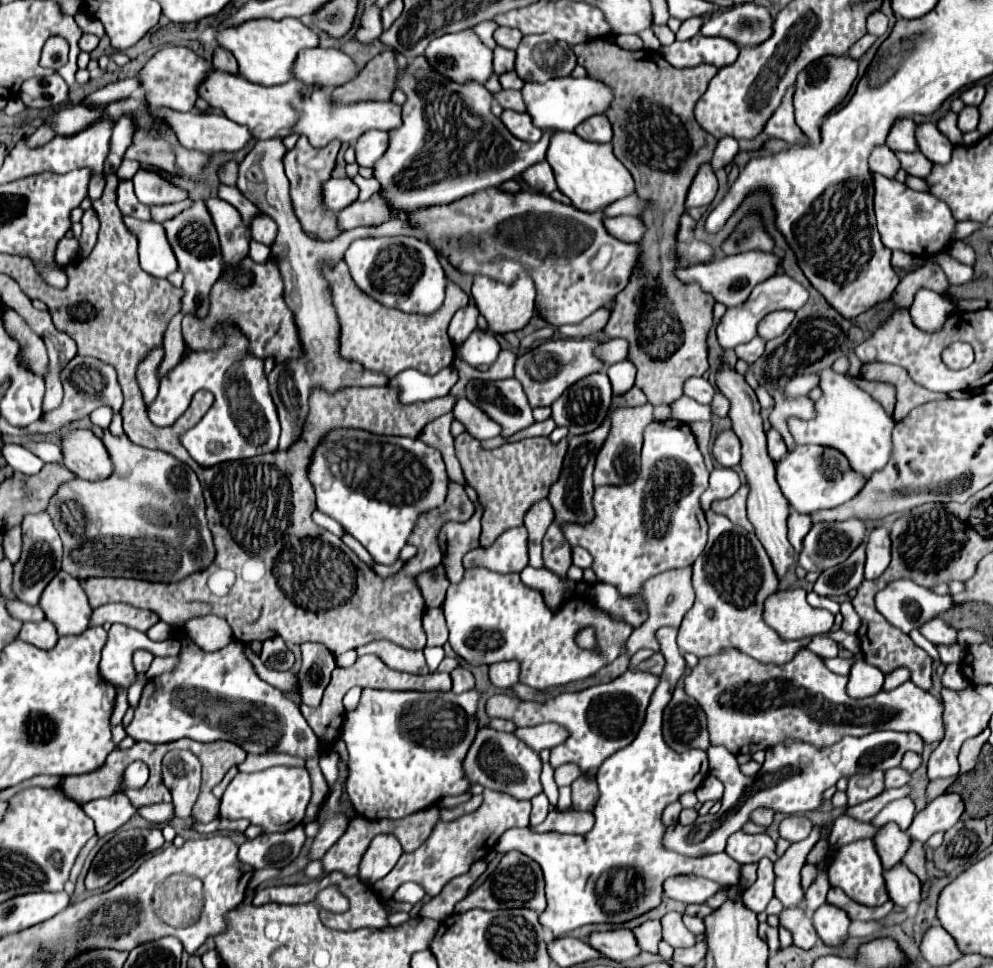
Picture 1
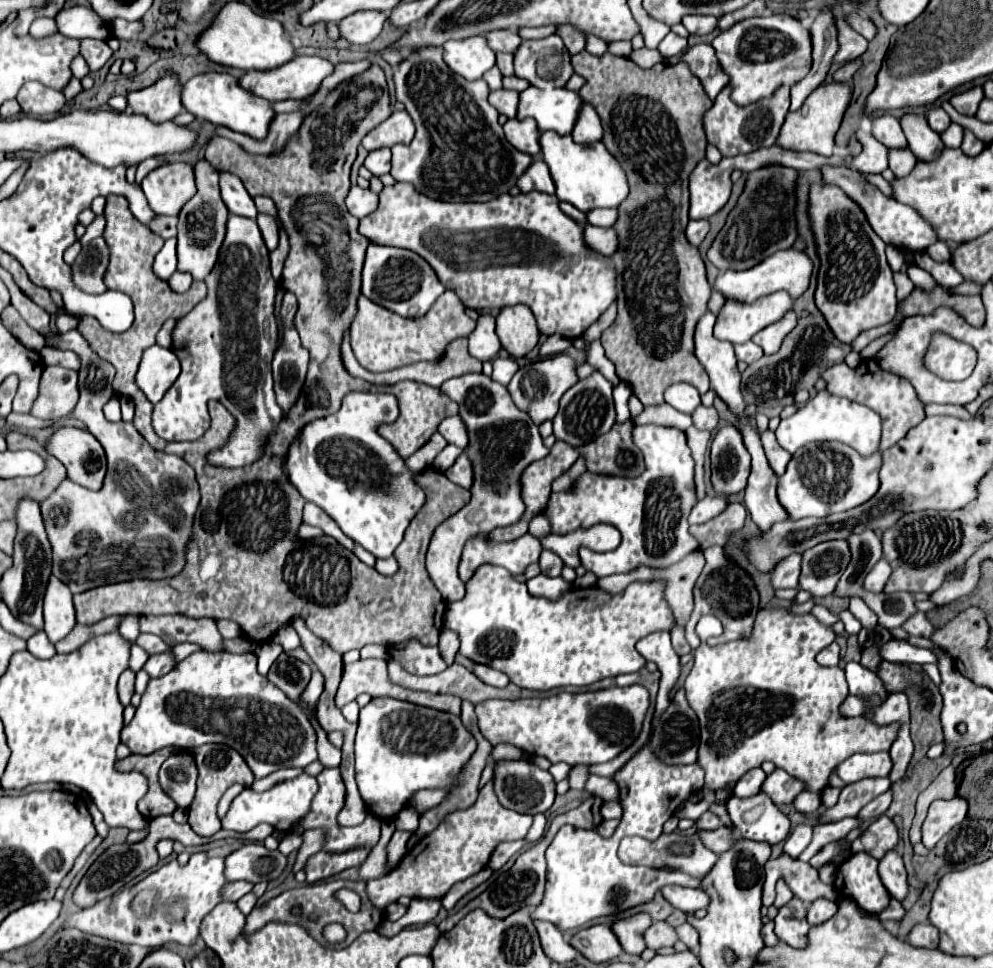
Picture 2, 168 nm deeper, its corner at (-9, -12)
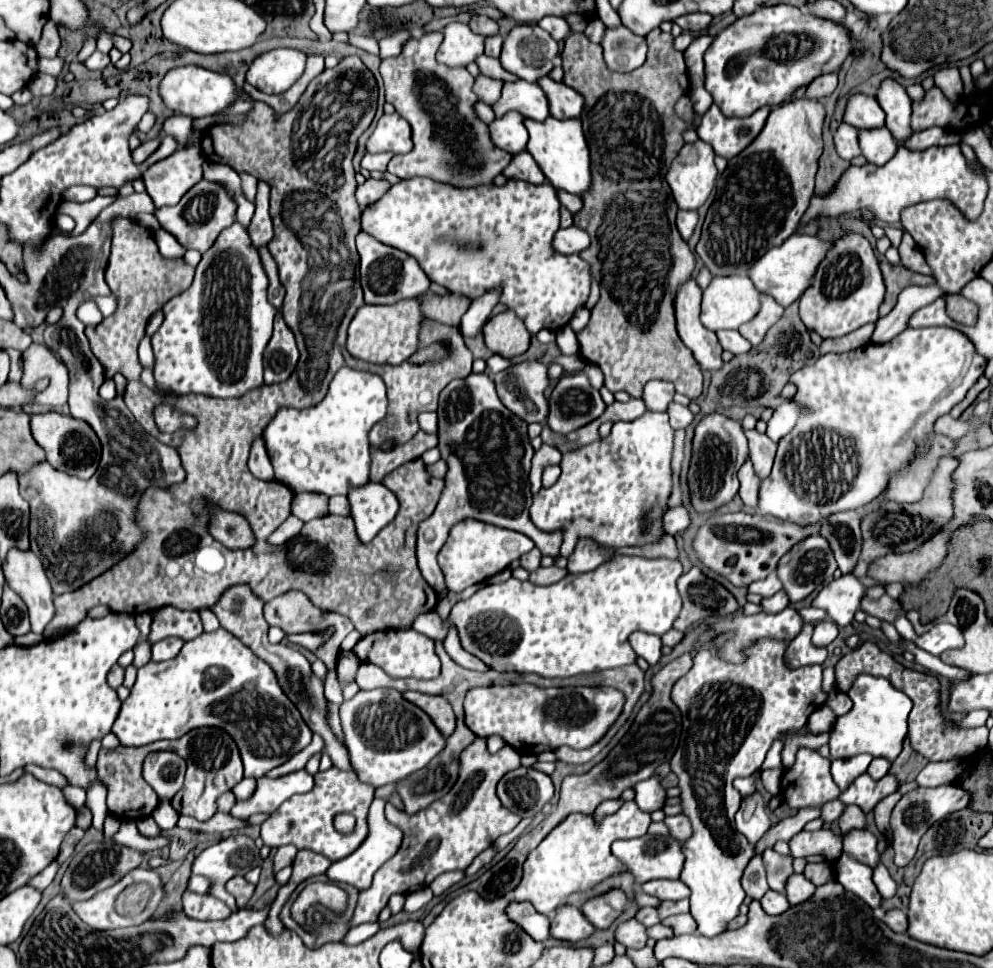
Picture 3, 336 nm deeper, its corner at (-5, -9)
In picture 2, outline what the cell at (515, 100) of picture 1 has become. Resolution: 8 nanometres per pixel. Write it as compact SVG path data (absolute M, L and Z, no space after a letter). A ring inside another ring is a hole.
M495 90L489 94L489 102L499 110L499 114L505 114L507 118L517 118L519 108L519 92L515 90Z

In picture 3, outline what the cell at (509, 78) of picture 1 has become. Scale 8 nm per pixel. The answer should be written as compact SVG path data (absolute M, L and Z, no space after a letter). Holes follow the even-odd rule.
M479 55L479 59L475 59L479 71L485 77L493 77L493 79L501 79L501 81L517 81L515 75L511 75L509 71L505 71L499 63L499 59L495 57L487 57L487 55Z

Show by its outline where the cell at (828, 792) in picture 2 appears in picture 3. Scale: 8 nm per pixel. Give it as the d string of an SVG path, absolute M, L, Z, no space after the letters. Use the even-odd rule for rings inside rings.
M811 749L798 750L795 767L783 771L781 797L791 809L821 807L825 801L837 799L841 789L833 783L829 773L831 759L821 757Z

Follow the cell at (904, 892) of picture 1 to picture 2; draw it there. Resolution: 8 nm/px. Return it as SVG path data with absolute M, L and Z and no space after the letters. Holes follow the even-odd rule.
M897 852L885 854L885 858L879 862L879 876L889 890L893 898L903 902L909 894L909 880L907 880L907 870L903 864L903 858Z

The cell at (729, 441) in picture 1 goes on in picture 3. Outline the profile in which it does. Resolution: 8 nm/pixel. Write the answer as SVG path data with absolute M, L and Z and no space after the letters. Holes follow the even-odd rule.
M709 413L697 423L693 435L691 463L687 471L691 507L697 513L711 513L721 505L727 505L737 495L739 489L737 471L745 463L747 455L749 455L747 439L743 435L743 427L737 421L719 413Z

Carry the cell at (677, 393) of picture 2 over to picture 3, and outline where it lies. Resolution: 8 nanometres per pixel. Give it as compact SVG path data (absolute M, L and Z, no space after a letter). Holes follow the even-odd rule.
M649 381L643 387L641 401L649 411L665 411L673 399L673 385L667 381Z

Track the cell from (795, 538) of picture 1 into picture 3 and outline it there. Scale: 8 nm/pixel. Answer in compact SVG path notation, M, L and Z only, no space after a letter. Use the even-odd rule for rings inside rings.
M771 573L765 581L755 581L755 583L751 583L751 585L747 587L749 593L761 595L761 597L771 597L771 595L775 595L779 589L781 589L781 581L777 579L775 573Z

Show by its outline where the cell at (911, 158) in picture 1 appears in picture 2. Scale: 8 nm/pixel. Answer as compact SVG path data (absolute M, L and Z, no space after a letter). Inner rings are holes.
M909 148L905 150L889 150L889 168L895 172L897 178L905 178L915 168L917 158L911 154Z

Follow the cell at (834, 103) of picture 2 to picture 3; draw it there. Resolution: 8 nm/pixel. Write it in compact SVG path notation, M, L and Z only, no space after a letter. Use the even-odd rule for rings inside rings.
M793 99L773 107L755 141L727 161L695 247L711 275L747 275L757 259L797 231L815 189L817 159L823 153L823 119L825 109L819 101Z

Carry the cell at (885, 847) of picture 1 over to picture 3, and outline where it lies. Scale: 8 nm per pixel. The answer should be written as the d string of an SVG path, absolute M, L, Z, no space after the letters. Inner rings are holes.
M845 805L847 811L843 811L843 815L837 819L841 831L849 831L849 829L865 829L865 815L859 807L855 805Z

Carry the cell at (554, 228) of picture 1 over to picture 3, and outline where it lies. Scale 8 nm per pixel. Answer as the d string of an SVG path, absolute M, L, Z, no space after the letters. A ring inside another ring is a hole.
M415 177L393 185L375 205L369 205L361 217L363 231L377 241L415 257L427 277L441 287L465 293L475 299L491 287L501 287L501 303L515 311L529 333L549 329L561 331L573 311L589 297L591 271L579 255L561 255L551 249L551 239L559 229L559 199L551 183L533 185L527 181L507 181L503 187L447 187L427 177Z

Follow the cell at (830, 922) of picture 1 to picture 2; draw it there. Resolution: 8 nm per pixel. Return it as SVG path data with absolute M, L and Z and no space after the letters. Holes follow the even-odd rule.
M815 900L813 906L809 908L807 912L807 922L811 926L817 926L817 924L823 924L827 920L831 920L831 916L837 914L837 902L831 902L831 900Z

